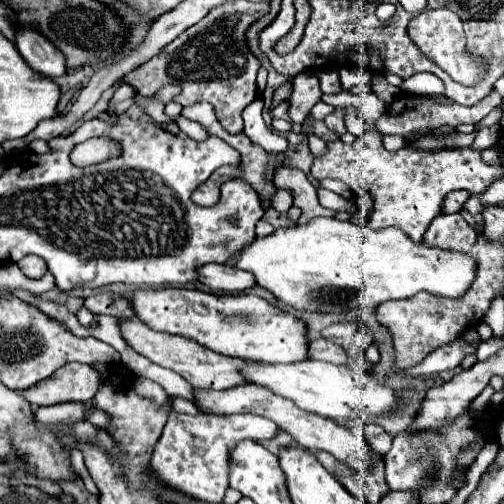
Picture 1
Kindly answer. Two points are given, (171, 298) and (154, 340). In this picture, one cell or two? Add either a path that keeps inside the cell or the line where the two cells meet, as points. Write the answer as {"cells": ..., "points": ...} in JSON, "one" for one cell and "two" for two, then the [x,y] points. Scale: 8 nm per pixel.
{"cells":"two","points":[[135,316],[156,331],[193,339],[195,342],[201,343],[204,347],[208,347],[208,349],[212,349],[216,353],[234,357]]}

